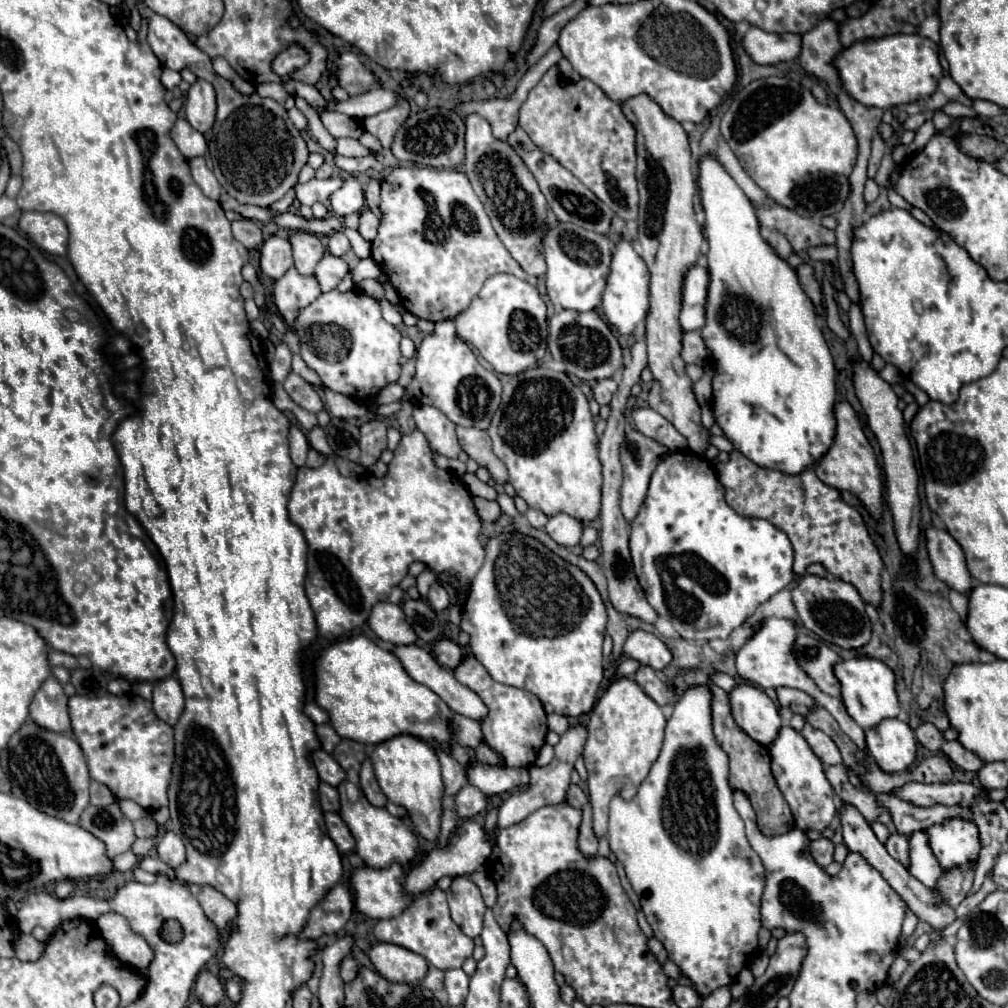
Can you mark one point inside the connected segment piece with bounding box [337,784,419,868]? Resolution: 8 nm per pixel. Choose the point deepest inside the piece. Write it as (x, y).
(380, 838)

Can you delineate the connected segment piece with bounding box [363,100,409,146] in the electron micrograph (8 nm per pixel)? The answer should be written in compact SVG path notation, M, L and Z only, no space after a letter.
M401 100L399 106L365 118L363 128L365 128L365 132L377 136L379 142L385 142L387 146L391 146L395 132L405 124L407 116L409 116L409 104L407 104L407 100Z

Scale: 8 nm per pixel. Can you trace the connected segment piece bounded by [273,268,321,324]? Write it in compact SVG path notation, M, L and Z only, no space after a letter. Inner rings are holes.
M291 268L283 278L275 282L275 306L279 314L293 324L299 308L311 304L321 294L319 284L313 276L301 276L295 268Z

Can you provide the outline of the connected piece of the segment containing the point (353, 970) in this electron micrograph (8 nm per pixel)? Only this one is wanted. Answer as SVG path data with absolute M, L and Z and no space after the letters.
M345 958L339 966L339 974L343 976L343 982L351 982L357 976L357 968L359 968L359 964L355 958Z

